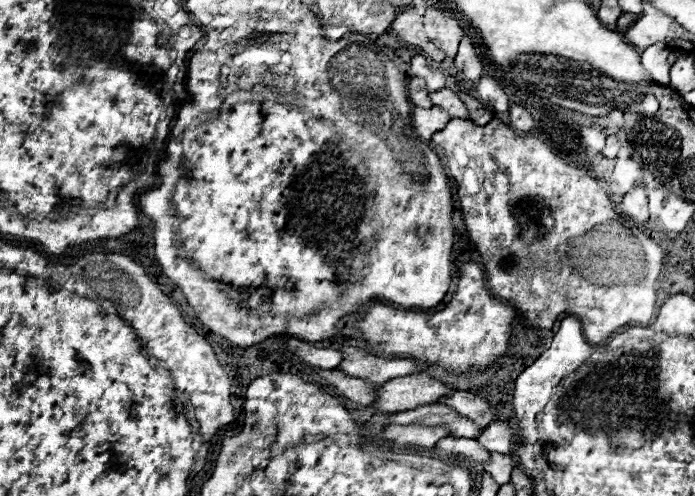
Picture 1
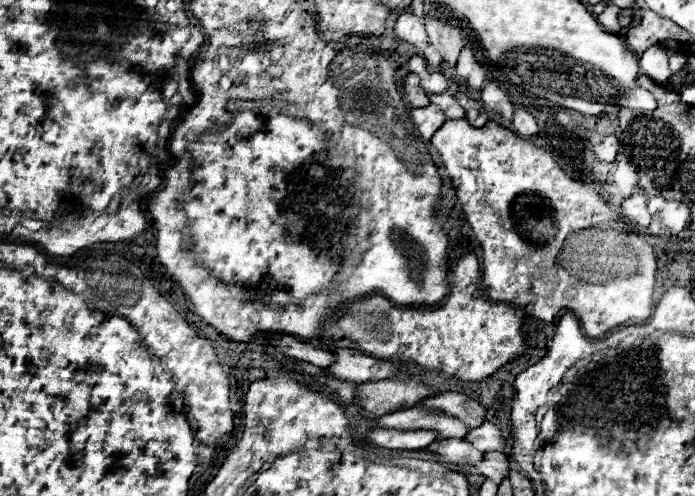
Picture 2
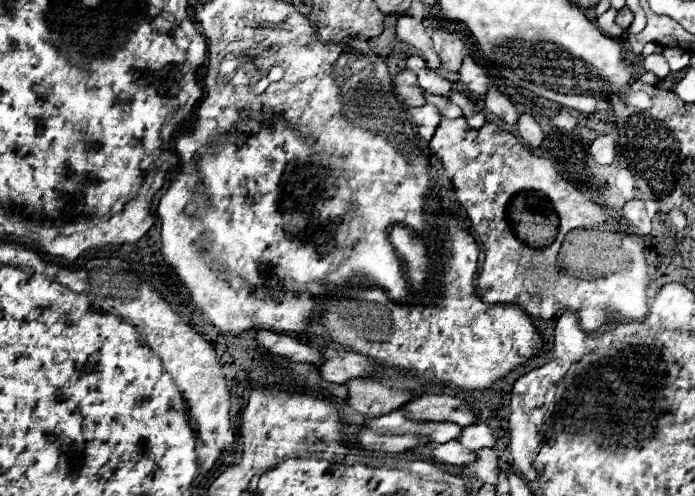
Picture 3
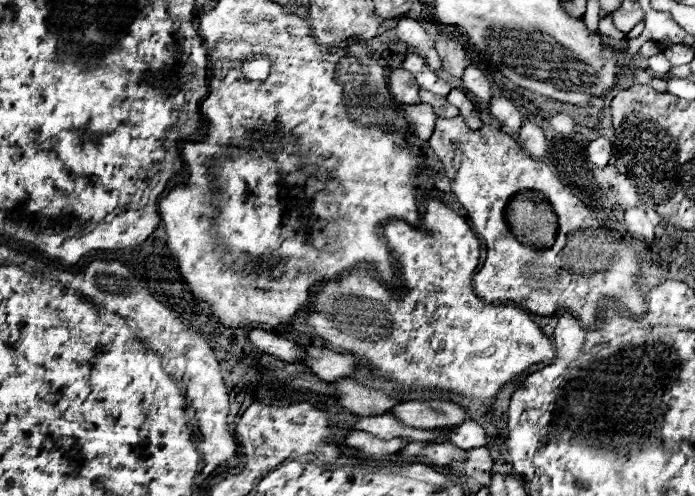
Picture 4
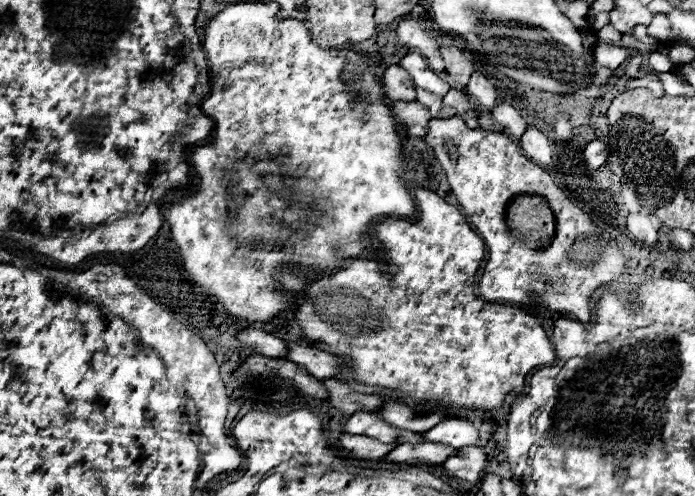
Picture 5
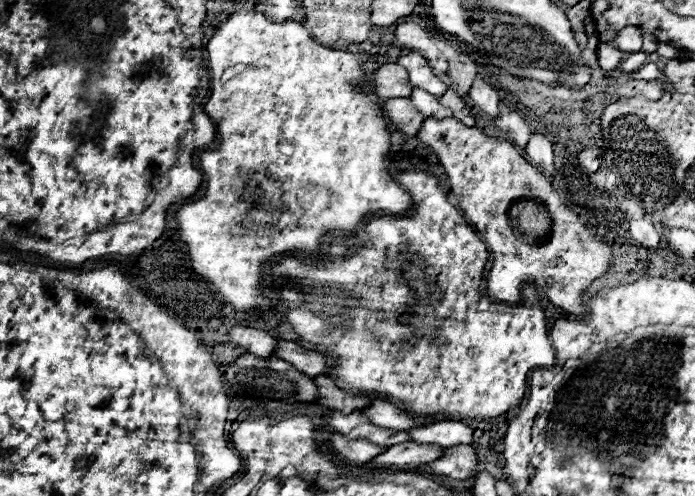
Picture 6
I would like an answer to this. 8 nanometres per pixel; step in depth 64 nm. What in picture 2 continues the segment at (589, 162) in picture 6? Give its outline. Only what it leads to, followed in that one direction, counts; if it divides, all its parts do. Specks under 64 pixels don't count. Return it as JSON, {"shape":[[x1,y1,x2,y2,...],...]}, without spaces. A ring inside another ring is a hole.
{"shape":[[616,136,602,138,602,142,594,146,594,152,596,152,598,160,602,160,602,162,614,162,614,158,618,154,618,138]]}

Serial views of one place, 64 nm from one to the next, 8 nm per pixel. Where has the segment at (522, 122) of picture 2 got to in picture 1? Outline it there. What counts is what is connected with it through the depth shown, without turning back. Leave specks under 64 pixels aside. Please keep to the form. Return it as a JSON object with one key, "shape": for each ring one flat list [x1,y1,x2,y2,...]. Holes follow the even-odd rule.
{"shape":[[512,104,510,106,510,126,518,132,530,132,534,128,534,118,530,116,530,112,526,112,522,106]]}

